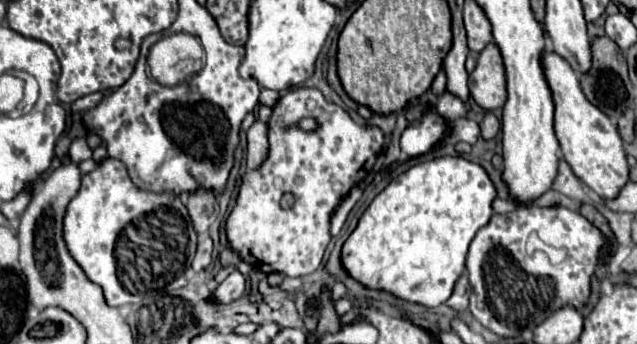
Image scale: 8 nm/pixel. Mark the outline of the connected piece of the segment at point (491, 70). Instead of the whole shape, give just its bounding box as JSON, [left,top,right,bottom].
[469,43,505,111]

